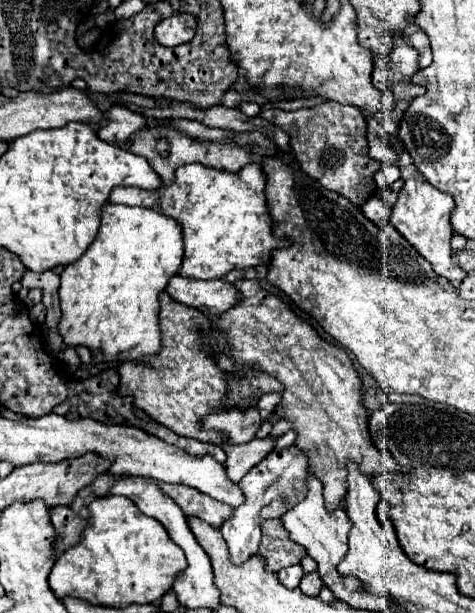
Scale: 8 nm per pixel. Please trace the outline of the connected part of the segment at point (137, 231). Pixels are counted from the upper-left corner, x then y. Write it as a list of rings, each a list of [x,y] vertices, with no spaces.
[[[106,204],[96,240],[80,260],[60,274],[60,322],[58,334],[66,346],[86,346],[104,354],[108,362],[144,362],[162,348],[158,324],[160,292],[182,264],[182,230],[172,220],[150,208]]]

